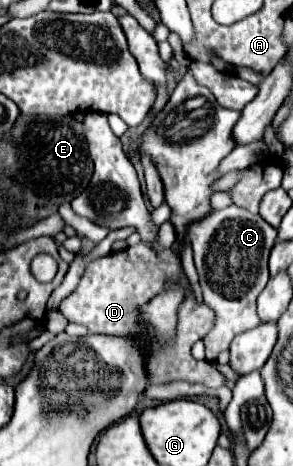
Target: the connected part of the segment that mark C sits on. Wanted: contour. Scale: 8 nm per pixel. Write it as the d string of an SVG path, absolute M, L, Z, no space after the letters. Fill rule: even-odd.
M233 204L223 210L213 210L199 222L191 222L187 226L187 236L193 244L193 256L205 304L211 306L217 316L213 330L203 338L207 360L213 362L217 360L219 352L229 350L231 340L239 332L251 330L261 322L255 300L269 280L267 258L277 240L277 230L259 214L251 214Z

